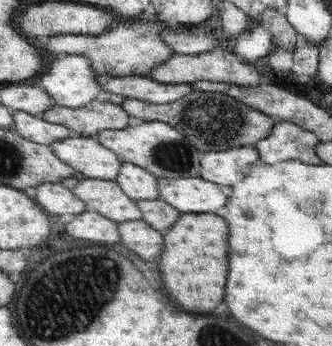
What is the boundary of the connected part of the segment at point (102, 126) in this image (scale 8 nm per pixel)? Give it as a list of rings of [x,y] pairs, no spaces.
[[[106,98],[89,102],[85,107],[73,109],[53,104],[40,117],[49,123],[68,127],[77,136],[95,138],[101,130],[125,129],[129,114]]]

